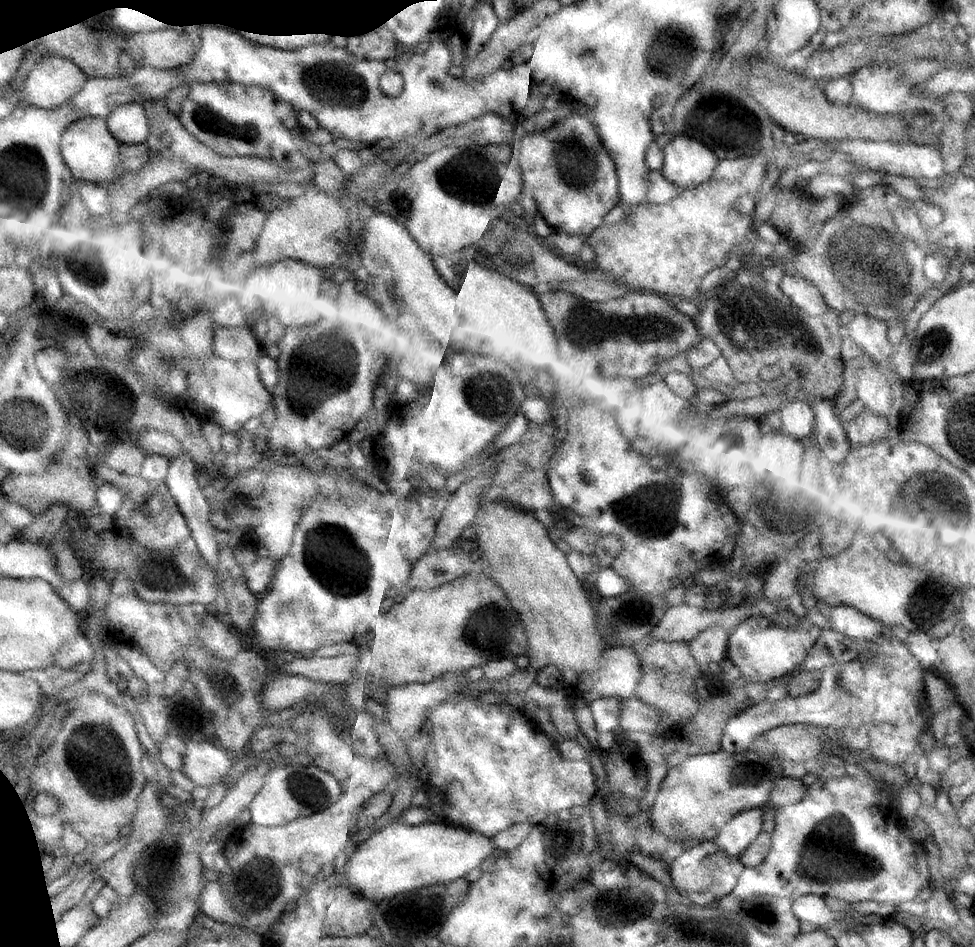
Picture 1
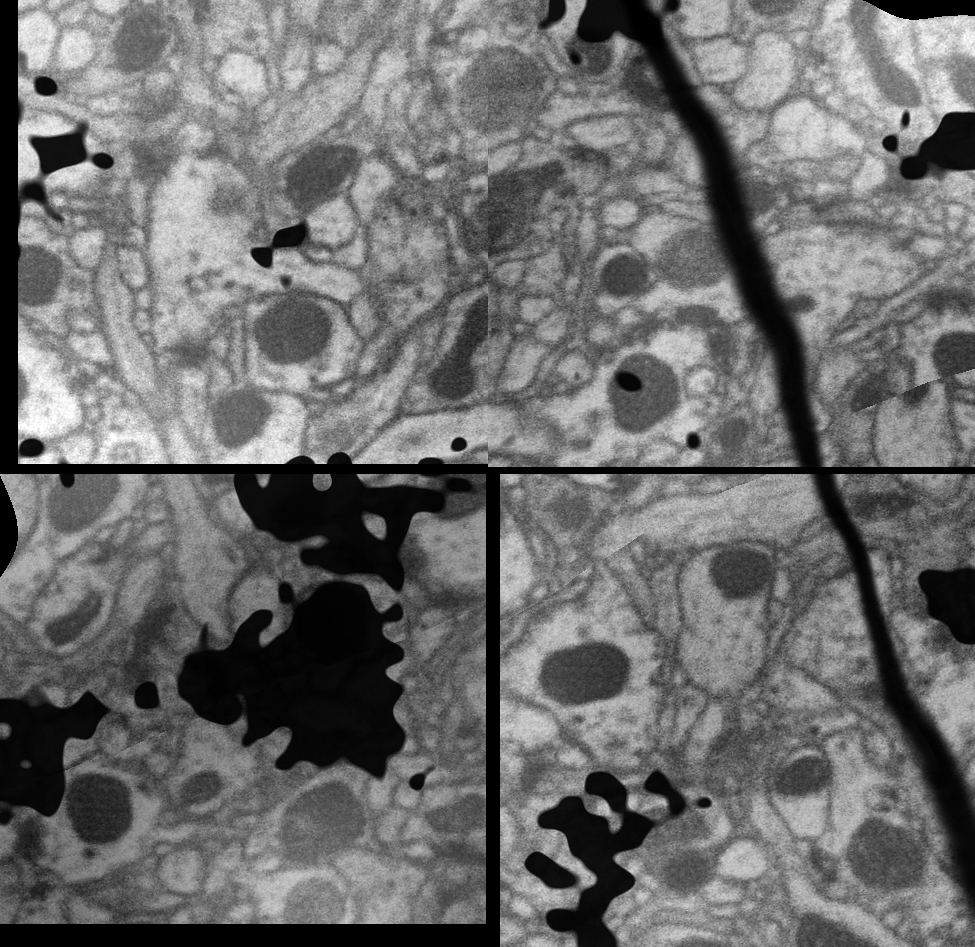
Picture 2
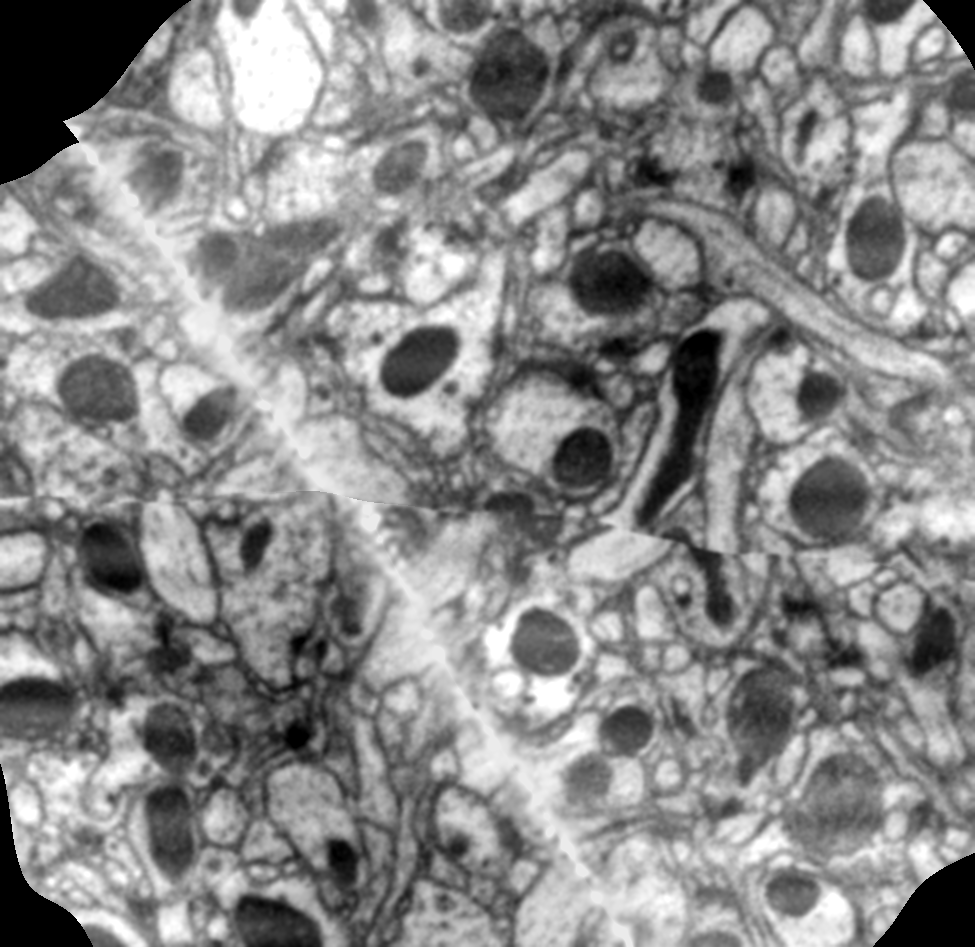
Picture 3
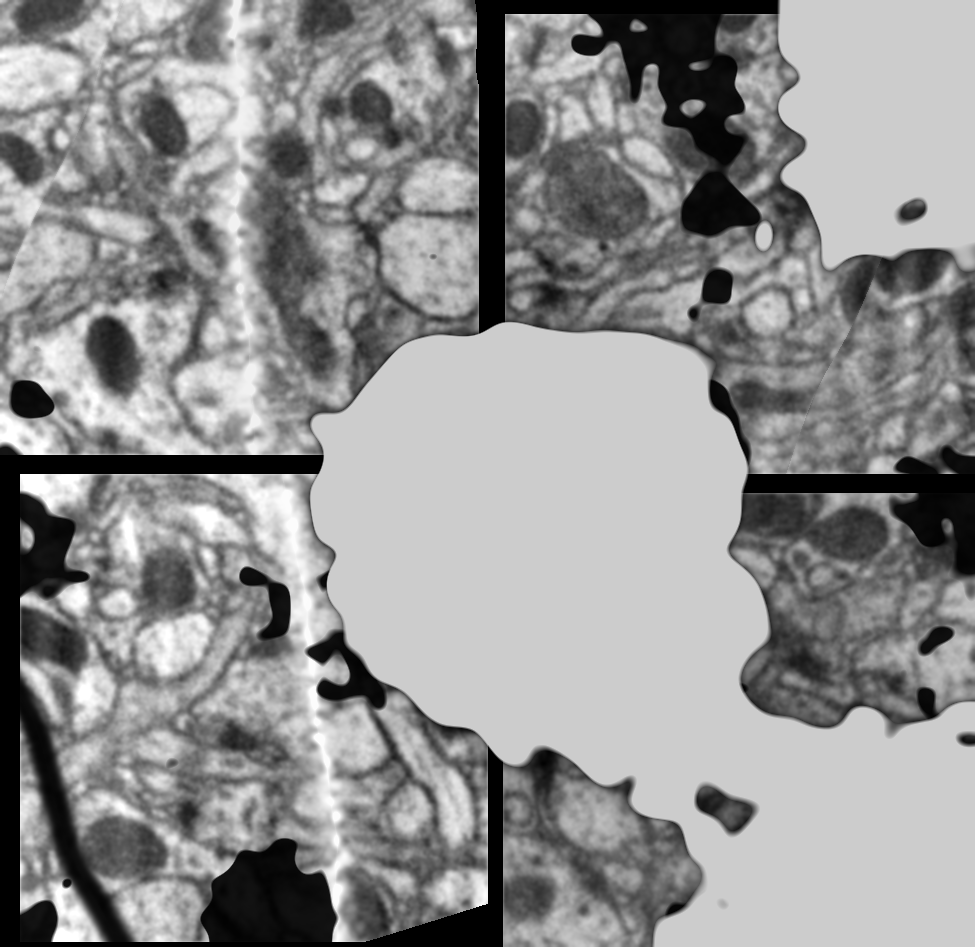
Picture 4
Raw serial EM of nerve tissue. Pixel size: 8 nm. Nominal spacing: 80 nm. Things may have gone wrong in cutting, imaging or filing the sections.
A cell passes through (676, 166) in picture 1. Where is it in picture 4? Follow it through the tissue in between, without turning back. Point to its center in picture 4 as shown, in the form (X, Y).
(769, 314)

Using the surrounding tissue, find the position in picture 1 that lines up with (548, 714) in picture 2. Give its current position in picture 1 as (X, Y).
(290, 542)

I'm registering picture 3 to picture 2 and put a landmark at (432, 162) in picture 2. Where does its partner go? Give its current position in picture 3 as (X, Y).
(853, 708)

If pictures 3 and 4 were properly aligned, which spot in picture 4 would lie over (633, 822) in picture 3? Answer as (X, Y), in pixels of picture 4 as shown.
(643, 940)

